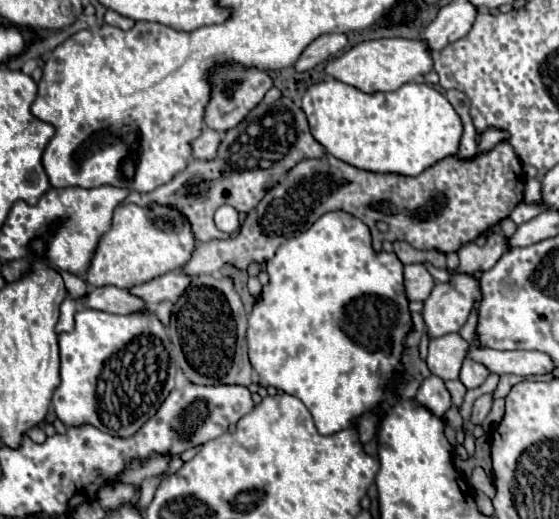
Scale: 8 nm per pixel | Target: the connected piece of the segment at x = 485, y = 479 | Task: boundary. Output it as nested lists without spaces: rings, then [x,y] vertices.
[[[475,467],[471,477],[469,477],[469,485],[475,489],[475,491],[483,491],[485,495],[489,495],[489,499],[493,499],[495,495],[495,485],[493,485],[493,479],[483,471],[483,467]]]

